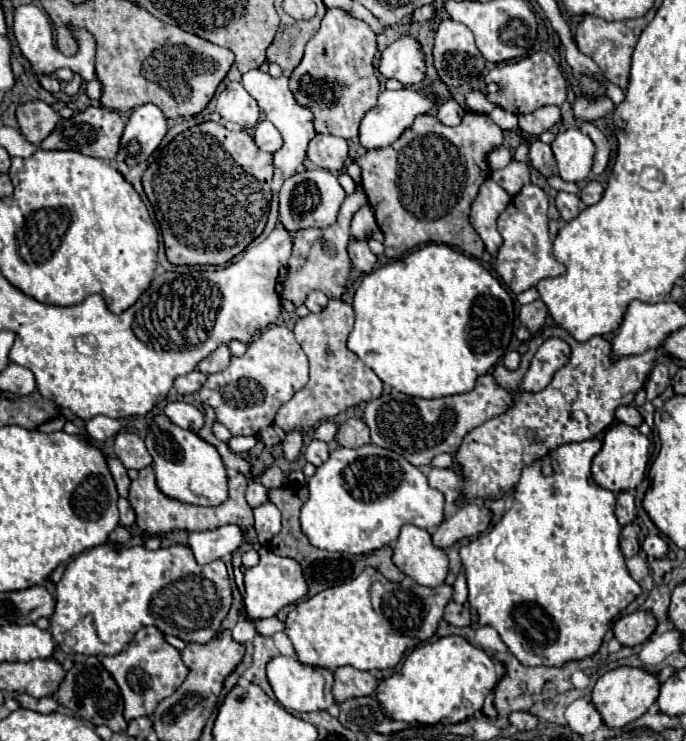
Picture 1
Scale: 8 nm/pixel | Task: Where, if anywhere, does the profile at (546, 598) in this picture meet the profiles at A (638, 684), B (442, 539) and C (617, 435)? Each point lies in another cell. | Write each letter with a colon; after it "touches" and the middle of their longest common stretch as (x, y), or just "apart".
A: apart
B: touches (478, 534)
C: touches (591, 471)

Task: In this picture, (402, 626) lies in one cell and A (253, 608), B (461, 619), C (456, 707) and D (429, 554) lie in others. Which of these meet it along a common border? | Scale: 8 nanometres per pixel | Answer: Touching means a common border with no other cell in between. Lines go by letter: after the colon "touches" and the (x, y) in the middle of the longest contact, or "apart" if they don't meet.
A: touches (299, 600)
B: touches (443, 610)
C: touches (420, 644)
D: touches (429, 585)

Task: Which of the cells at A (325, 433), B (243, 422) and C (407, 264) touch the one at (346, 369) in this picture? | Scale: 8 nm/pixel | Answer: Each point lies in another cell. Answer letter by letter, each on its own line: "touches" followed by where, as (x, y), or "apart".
A: touches (323, 421)
B: touches (307, 375)
C: touches (356, 353)

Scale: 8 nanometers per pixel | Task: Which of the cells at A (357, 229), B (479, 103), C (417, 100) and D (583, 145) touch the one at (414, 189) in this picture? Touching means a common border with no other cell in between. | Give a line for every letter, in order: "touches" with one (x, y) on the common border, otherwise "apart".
A: touches (374, 215)
B: touches (480, 112)
C: touches (399, 135)
D: apart

